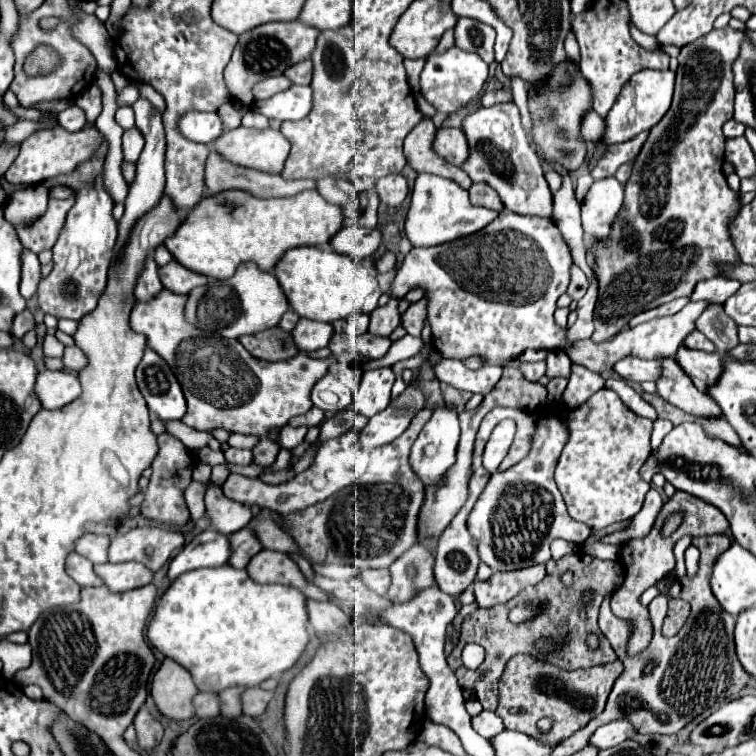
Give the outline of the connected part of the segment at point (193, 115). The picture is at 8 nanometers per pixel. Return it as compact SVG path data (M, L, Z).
M189 111L187 115L183 115L179 131L195 143L213 143L217 137L225 133L223 121L217 113L201 113L201 111Z

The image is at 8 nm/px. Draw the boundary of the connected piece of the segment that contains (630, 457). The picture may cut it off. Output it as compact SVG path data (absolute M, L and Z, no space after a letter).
M599 389L597 393L591 395L583 405L570 409L557 405L555 413L563 419L567 431L569 431L569 441L563 447L563 453L559 457L557 473L555 479L559 483L559 491L567 503L569 515L591 529L605 529L611 523L617 521L627 521L637 515L637 511L643 507L645 493L649 491L649 483L645 483L639 475L639 469L647 461L651 453L651 431L653 431L653 421L647 417L641 417L633 413L615 391L611 389Z

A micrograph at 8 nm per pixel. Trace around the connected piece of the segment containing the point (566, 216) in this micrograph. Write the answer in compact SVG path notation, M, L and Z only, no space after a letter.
M555 163L552 167L563 177L563 187L553 195L555 197L555 209L553 209L553 219L565 239L565 243L571 247L571 255L575 265L579 265L585 273L589 284L594 279L592 269L589 269L587 261L585 261L585 251L587 251L587 243L583 239L583 231L581 231L581 213L579 213L579 203L575 199L573 187L571 187L571 179L569 172L559 163Z

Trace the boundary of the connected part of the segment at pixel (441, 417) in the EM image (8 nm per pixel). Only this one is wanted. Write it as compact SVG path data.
M453 405L433 409L431 419L425 423L425 427L421 429L421 433L411 449L411 467L413 467L413 471L417 471L417 475L421 477L421 481L425 485L439 483L441 477L445 475L445 471L455 463L457 443L459 443L459 413L457 413L457 409Z

